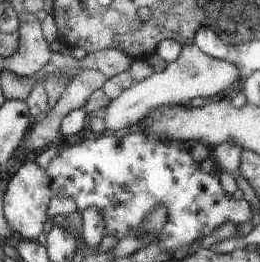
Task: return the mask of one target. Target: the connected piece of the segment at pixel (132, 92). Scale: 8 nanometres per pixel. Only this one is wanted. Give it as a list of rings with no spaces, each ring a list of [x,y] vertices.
[[[193,41],[185,44],[183,53],[175,62],[166,63],[162,72],[153,72],[143,81],[134,82],[123,90],[119,97],[110,99],[108,106],[101,111],[108,133],[120,133],[138,126],[144,117],[154,109],[166,105],[187,104],[195,97],[211,99],[220,91],[229,87],[234,81],[241,80],[240,69],[227,60],[215,59],[203,53]]]

